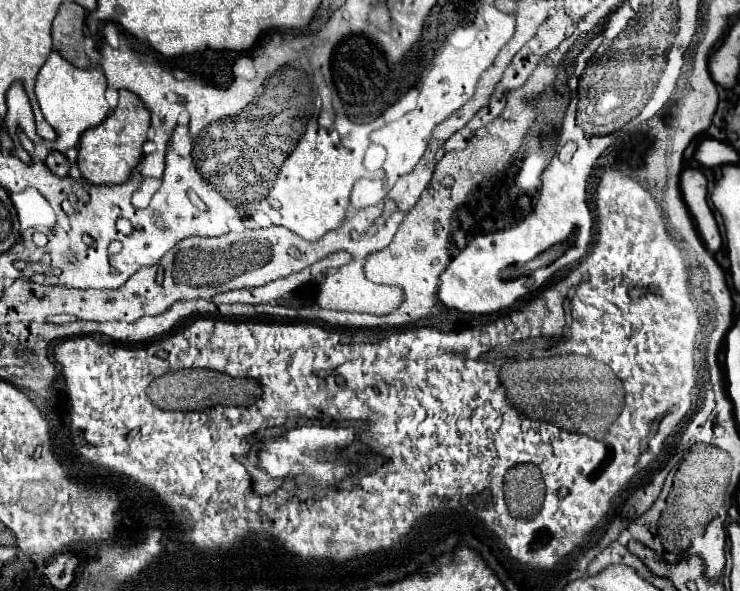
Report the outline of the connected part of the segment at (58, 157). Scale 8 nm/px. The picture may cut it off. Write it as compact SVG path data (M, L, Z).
M50 152L48 158L46 158L46 166L50 168L50 172L54 172L60 178L66 178L68 170L70 170L68 158L64 154L60 154L60 152Z

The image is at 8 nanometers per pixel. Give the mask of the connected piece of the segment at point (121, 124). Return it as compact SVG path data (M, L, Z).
M120 90L116 110L100 126L86 130L80 138L78 166L82 176L90 184L124 184L144 156L142 144L148 140L148 128L150 112L144 102L134 92Z

